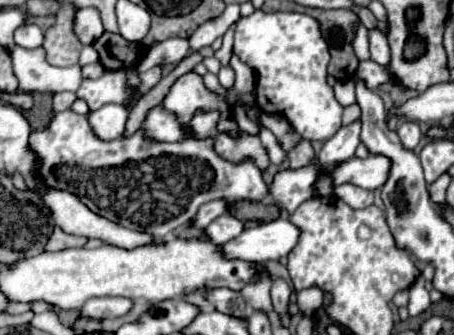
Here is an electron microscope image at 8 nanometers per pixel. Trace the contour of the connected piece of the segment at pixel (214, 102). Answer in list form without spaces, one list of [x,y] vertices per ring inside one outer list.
[[[185,73],[171,87],[169,95],[163,101],[165,109],[177,113],[179,121],[187,121],[195,109],[223,109],[223,121],[219,121],[219,129],[237,129],[237,123],[231,119],[231,109],[227,101],[209,89],[205,89],[201,75]]]

